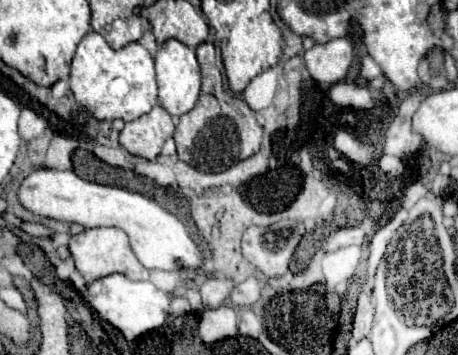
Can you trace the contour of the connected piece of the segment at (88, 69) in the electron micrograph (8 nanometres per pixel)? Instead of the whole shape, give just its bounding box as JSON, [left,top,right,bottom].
[70,32,158,122]

